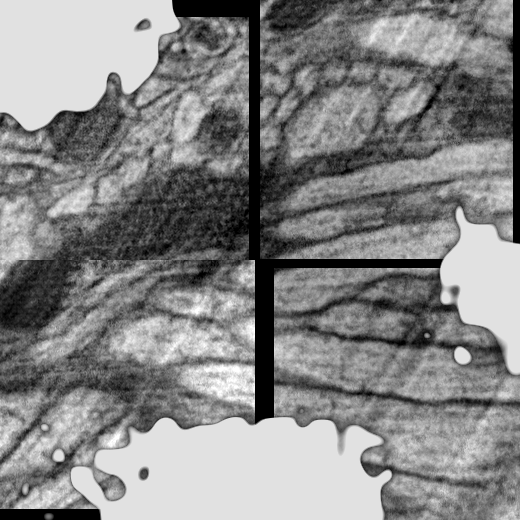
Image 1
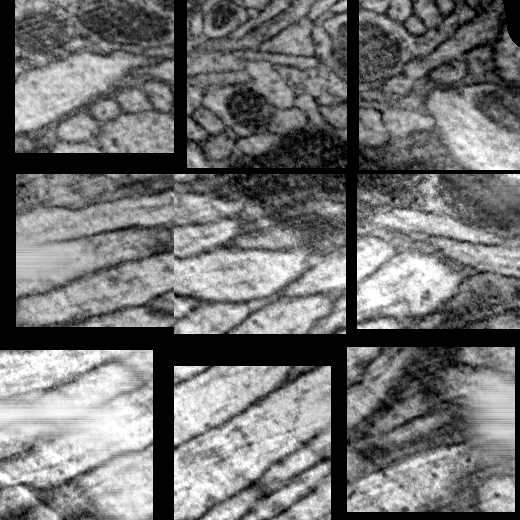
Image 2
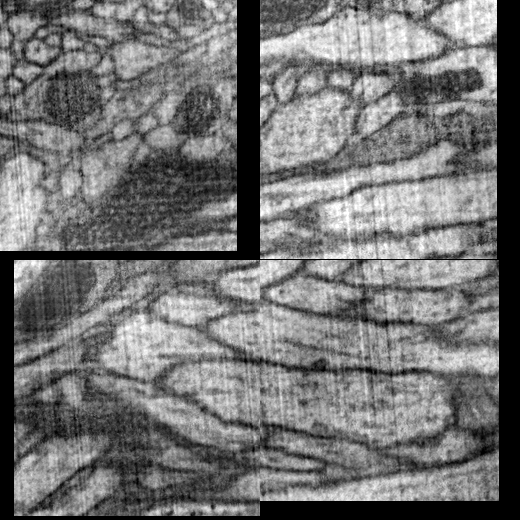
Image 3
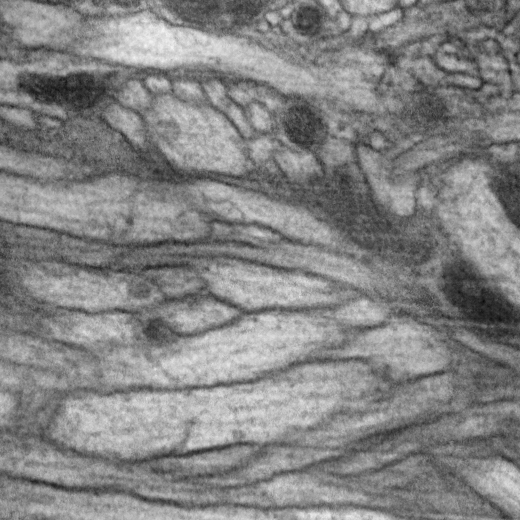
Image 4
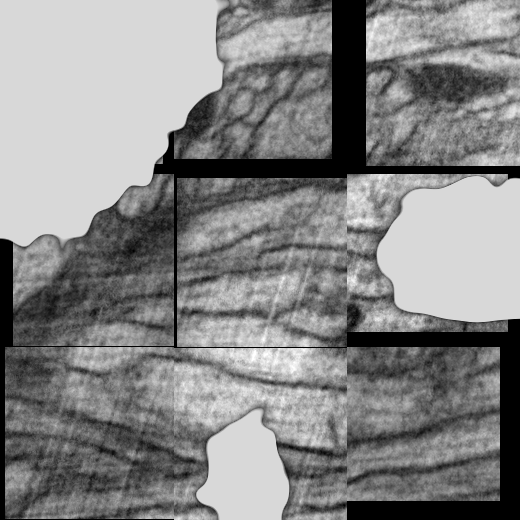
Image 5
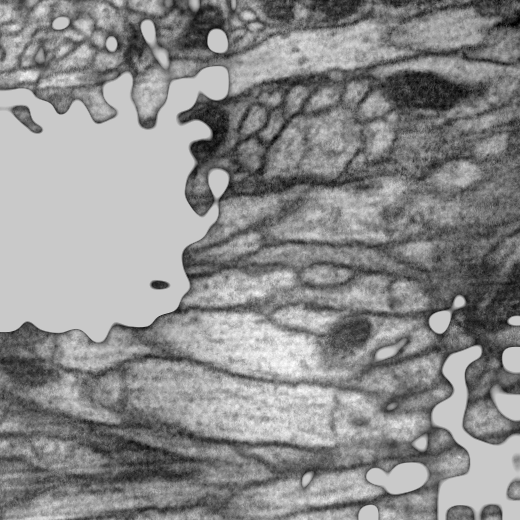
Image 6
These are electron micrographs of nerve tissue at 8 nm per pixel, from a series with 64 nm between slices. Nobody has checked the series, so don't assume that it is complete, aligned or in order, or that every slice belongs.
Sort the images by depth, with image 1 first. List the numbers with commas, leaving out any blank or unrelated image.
1, 2, 3, 4, 5, 6

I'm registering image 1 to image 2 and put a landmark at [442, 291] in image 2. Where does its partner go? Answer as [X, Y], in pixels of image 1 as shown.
[113, 359]

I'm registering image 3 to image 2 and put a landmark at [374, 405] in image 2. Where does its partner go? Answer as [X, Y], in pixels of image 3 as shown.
[221, 443]

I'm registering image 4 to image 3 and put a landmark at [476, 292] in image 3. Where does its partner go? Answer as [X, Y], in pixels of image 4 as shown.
[22, 311]

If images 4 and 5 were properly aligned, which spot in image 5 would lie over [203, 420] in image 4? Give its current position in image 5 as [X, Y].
[316, 421]

